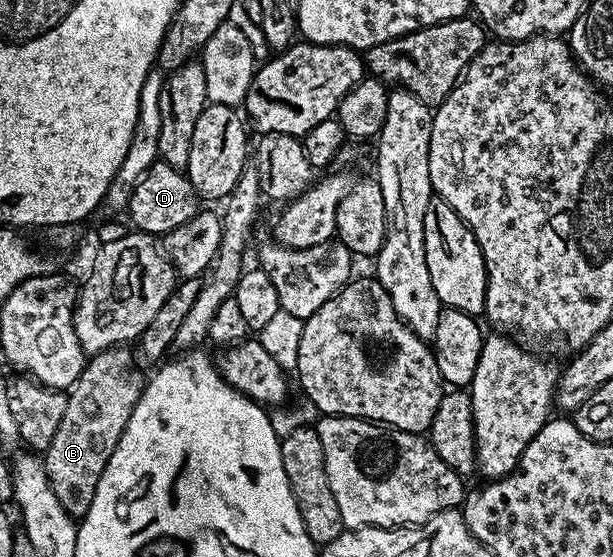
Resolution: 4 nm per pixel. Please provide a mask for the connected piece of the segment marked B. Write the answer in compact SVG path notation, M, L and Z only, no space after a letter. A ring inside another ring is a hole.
M125 346L108 348L88 357L85 369L81 371L77 383L67 392L67 411L63 414L63 422L59 422L59 430L55 430L55 438L51 438L51 446L43 454L45 473L49 479L51 490L55 490L55 498L63 498L63 503L69 504L75 510L75 518L81 518L81 510L87 507L87 500L93 500L95 490L99 486L99 478L128 426L128 418L137 408L143 389L143 378L133 369L134 353ZM71 492L79 496L75 502L69 500Z

